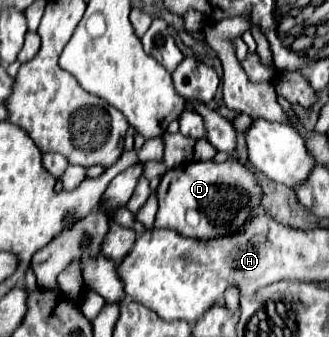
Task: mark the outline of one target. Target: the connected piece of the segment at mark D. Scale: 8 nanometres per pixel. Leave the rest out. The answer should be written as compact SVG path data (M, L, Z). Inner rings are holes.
M227 160L221 164L215 162L189 162L185 168L167 170L157 186L159 212L155 220L155 228L173 228L183 236L191 238L215 238L227 232L237 232L249 220L253 208L261 204L261 188L257 186L253 174L235 160ZM225 190L229 190L229 198L225 198ZM187 210L199 210L201 222L191 228L185 222Z

